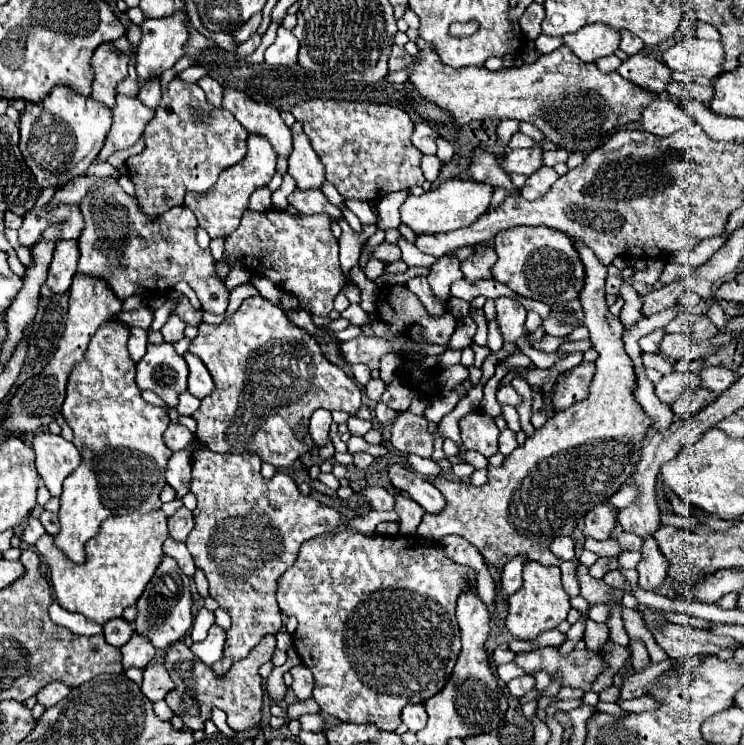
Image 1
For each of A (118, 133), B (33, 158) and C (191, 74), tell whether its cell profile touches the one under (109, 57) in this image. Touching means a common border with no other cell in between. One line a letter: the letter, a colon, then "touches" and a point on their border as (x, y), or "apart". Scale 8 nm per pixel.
A: touches (115, 100)
B: touches (101, 102)
C: apart

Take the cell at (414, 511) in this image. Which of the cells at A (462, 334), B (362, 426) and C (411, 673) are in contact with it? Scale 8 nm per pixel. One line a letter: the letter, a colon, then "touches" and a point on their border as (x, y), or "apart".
A: apart
B: apart
C: touches (406, 534)

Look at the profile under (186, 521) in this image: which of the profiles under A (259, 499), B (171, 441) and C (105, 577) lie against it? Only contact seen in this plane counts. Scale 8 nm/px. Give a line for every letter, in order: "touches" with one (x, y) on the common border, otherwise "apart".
A: touches (193, 526)
B: apart
C: touches (167, 526)

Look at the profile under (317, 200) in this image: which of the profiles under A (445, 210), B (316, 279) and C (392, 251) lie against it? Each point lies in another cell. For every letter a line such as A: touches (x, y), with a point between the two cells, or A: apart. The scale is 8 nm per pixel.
A: apart
B: touches (316, 213)
C: apart

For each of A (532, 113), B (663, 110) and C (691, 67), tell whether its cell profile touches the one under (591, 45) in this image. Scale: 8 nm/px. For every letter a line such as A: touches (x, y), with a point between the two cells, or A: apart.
A: touches (577, 55)
B: apart
C: apart

